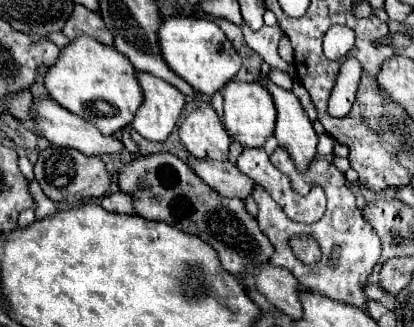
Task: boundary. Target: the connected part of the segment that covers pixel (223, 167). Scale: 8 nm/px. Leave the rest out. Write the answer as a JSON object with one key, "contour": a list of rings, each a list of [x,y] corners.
{"contour":[[[188,154],[186,164],[206,182],[210,188],[220,192],[226,198],[246,198],[252,192],[254,182],[248,180],[234,164],[230,162],[218,162],[218,160],[202,160],[192,154]]]}

